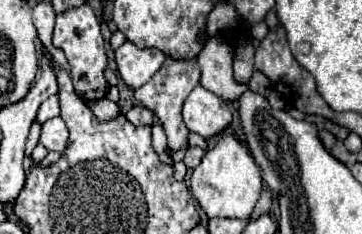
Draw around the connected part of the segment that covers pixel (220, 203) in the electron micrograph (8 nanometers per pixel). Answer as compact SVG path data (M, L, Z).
M221 134L219 142L207 150L201 164L191 174L191 192L209 218L249 218L263 188L261 170L249 154L247 142L235 134Z

